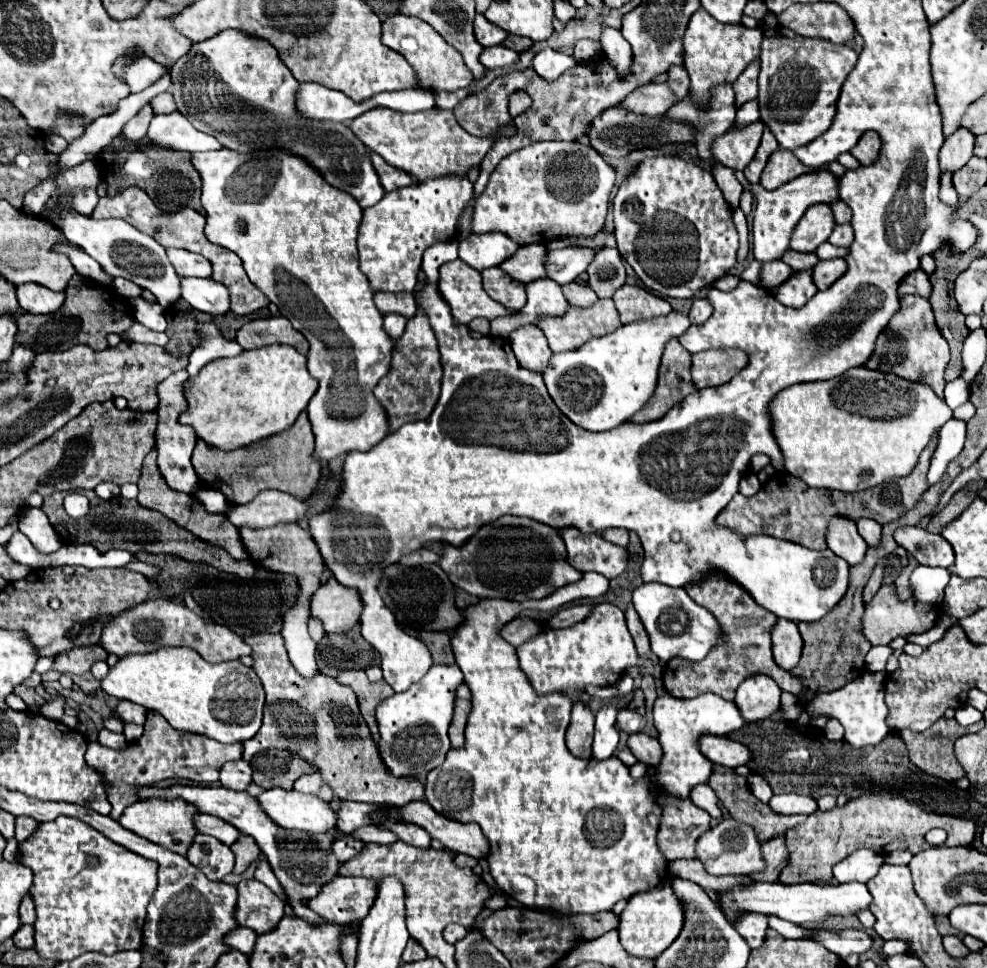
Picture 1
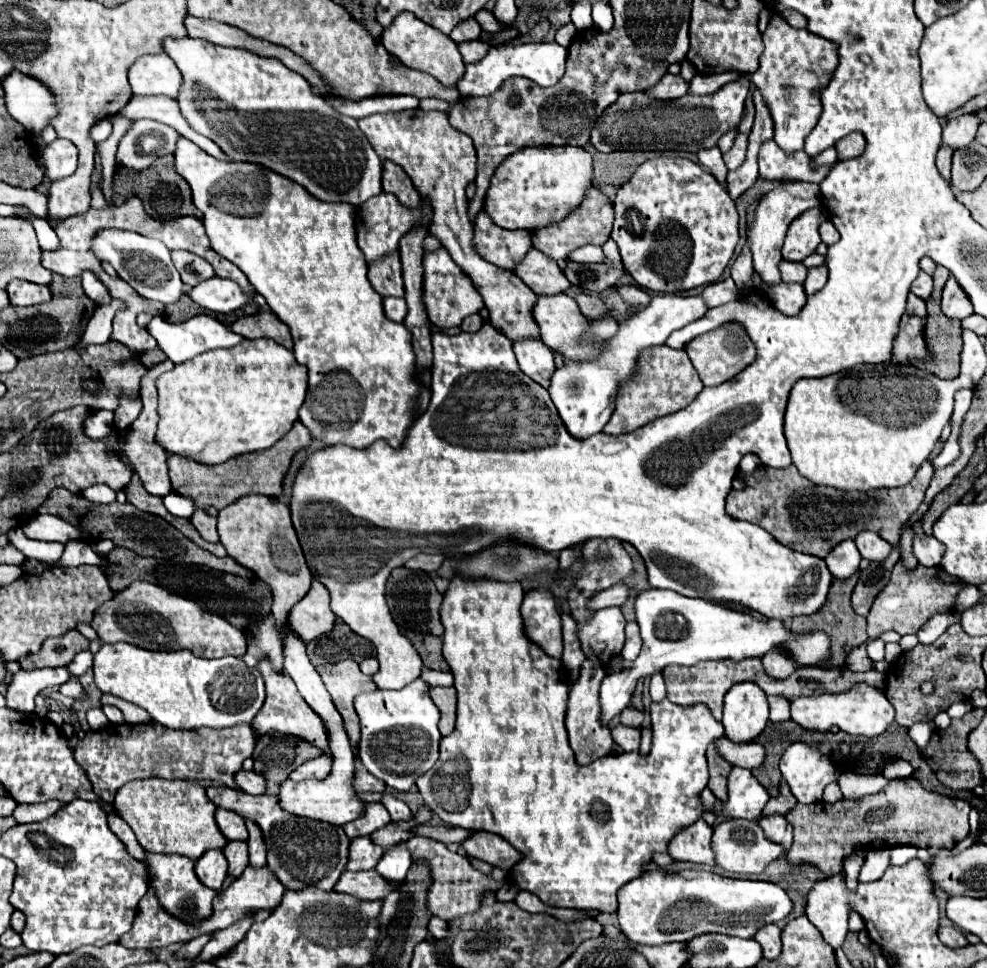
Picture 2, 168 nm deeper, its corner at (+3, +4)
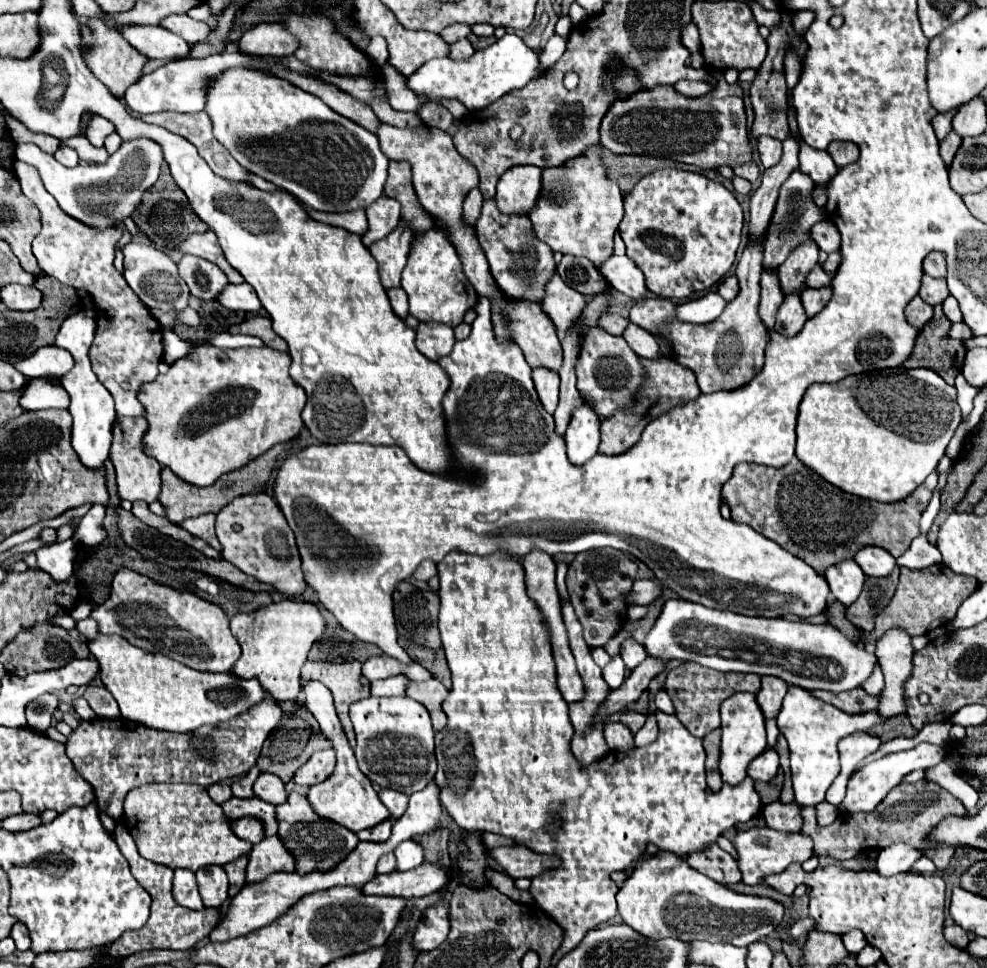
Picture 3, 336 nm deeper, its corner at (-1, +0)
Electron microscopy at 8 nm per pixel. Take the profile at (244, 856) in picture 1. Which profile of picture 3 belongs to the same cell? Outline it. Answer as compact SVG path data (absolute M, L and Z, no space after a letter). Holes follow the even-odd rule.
M239 857L239 859L223 865L223 869L229 877L229 897L235 897L239 893L239 889L245 885L245 867L247 867L247 857Z

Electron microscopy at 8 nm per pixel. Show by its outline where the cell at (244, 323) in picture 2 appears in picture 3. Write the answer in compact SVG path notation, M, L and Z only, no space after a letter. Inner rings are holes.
M257 315L257 317L251 317L239 325L231 325L229 327L229 333L247 333L247 335L255 335L259 339L263 339L263 343L267 347L273 347L277 351L287 351L287 343L277 337L277 333L273 333L271 329L271 319L269 317L263 317L263 315Z

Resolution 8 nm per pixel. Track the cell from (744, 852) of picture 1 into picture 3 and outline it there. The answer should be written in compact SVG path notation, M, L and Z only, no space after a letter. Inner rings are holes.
M753 827L749 831L739 831L735 837L735 849L739 853L739 869L747 885L757 885L771 873L785 871L791 863L803 863L813 855L813 841L801 833L781 833L769 827Z

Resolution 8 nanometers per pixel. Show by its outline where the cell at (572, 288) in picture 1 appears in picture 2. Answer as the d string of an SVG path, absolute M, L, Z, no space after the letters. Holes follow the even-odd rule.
M579 293L579 295L575 297L575 301L577 301L577 305L579 305L581 313L583 313L583 315L587 315L589 319L599 319L601 315L605 315L605 313L607 313L605 303L603 303L597 295Z

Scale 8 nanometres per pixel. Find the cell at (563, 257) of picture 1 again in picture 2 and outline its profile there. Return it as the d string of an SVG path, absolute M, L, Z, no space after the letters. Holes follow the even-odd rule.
M583 245L575 249L567 259L575 263L599 263L603 261L603 251L601 247L595 247L595 245Z

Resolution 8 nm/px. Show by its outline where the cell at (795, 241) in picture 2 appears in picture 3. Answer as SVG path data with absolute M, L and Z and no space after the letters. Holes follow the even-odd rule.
M805 241L789 255L783 265L779 265L777 277L785 295L799 293L805 289L805 275L809 275L813 265L817 265L817 253L819 247L813 241Z

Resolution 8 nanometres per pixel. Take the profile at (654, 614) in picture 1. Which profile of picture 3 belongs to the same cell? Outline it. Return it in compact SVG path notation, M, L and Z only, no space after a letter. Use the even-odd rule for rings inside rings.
M685 599L665 601L659 619L645 637L645 649L651 657L669 663L693 661L717 671L773 675L803 689L825 689L833 693L863 687L877 665L877 657L871 651L853 643L829 623L813 625L807 621L745 617Z

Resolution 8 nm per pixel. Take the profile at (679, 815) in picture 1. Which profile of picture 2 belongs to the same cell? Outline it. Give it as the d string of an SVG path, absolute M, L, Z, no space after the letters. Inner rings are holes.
M697 819L693 825L675 833L673 841L669 841L667 851L675 861L715 865L711 851L711 835L711 827L703 819Z

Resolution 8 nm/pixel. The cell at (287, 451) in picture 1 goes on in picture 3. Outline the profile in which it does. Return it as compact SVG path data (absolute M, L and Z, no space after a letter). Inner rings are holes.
M279 443L275 447L271 447L267 453L259 455L255 461L251 461L249 465L237 469L237 471L231 471L227 475L223 475L215 485L211 487L195 487L195 485L189 485L185 481L181 481L179 477L175 477L167 467L161 469L161 493L159 493L159 503L165 507L165 517L171 521L171 523L181 523L189 517L199 517L199 515L205 515L205 513L219 513L229 501L233 501L235 497L239 495L247 495L247 493L257 493L263 489L263 485L267 483L269 475L271 475L271 469L275 465L275 459L277 455L281 455L285 449L289 447L289 443Z

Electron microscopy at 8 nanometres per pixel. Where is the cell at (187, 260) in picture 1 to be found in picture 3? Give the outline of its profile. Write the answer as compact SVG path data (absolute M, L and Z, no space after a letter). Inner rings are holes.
M195 255L181 257L179 275L187 283L191 295L203 301L215 301L217 293L221 293L221 289L229 285L225 273L215 263Z

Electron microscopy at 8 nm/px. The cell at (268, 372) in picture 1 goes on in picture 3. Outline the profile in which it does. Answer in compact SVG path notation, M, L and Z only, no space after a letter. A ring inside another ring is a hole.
M209 343L193 347L167 373L159 373L155 381L141 385L137 393L149 425L143 441L145 453L157 459L161 467L169 467L181 481L209 487L221 475L247 465L273 445L295 439L303 427L301 409L305 405L305 391L291 381L289 365L291 357L271 347L217 349Z

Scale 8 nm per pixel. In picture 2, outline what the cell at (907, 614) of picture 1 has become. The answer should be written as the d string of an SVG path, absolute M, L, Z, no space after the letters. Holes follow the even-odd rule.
M899 561L891 573L891 581L887 587L875 597L871 611L867 615L867 635L869 639L877 639L885 631L897 631L899 635L917 633L921 625L925 625L935 613L953 611L955 595L965 587L965 583L957 577L951 577L941 567L923 567L919 565L915 571L905 571Z

